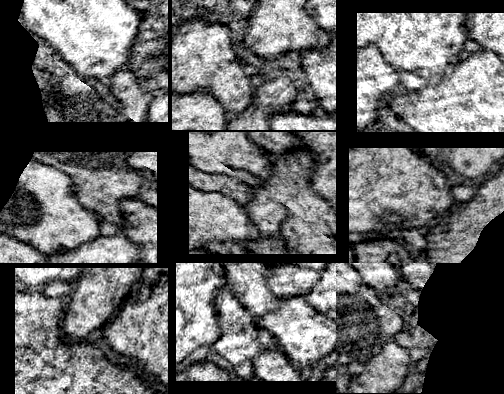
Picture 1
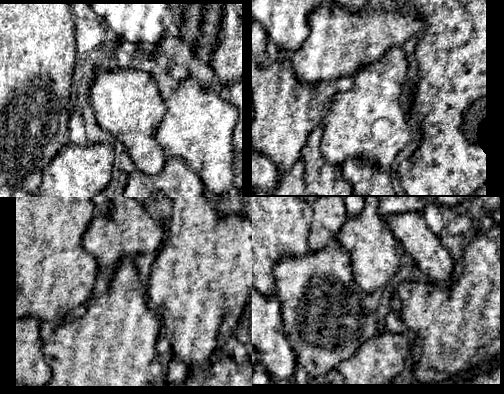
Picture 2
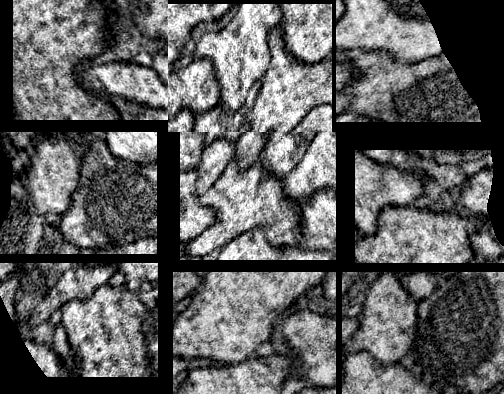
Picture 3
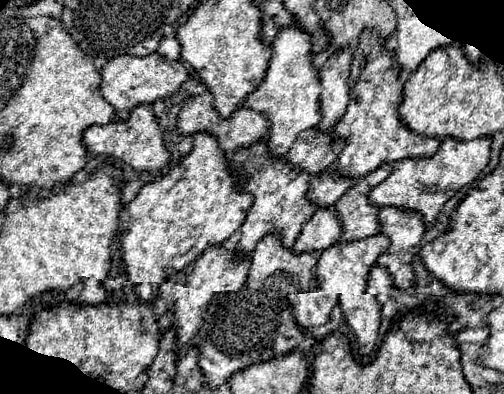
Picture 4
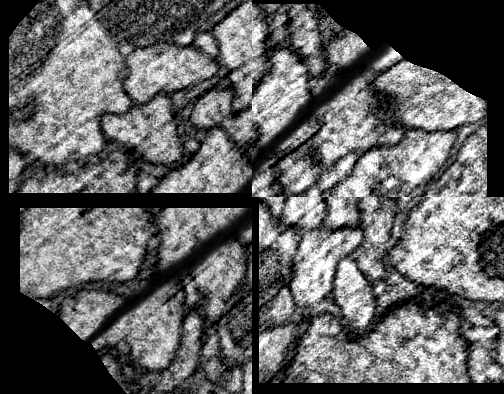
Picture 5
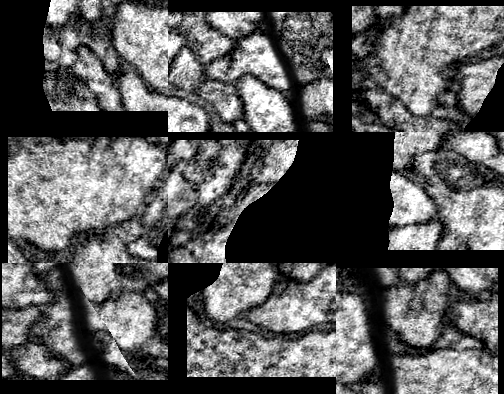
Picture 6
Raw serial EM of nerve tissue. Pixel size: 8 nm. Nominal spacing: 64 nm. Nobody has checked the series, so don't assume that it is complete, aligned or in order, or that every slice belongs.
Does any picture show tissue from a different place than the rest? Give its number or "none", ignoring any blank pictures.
none

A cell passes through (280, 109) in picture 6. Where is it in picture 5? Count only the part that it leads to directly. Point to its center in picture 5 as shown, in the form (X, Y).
(351, 290)

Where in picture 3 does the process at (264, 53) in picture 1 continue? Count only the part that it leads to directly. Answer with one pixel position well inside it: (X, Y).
(387, 325)

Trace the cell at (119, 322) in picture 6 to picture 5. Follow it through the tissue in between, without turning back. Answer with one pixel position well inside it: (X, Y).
(219, 262)

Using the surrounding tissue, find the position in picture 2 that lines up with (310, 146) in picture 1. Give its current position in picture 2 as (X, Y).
(213, 218)

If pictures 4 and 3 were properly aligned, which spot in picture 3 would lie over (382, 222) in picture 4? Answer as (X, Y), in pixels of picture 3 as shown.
(213, 99)

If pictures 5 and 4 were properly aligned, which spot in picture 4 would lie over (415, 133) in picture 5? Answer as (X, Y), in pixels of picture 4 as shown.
(454, 138)

